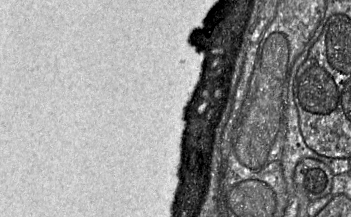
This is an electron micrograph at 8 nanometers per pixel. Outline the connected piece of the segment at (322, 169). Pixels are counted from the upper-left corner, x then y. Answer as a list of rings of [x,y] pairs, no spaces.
[[[313,158],[300,160],[294,170],[293,181],[310,201],[330,193],[334,174],[322,161]]]

